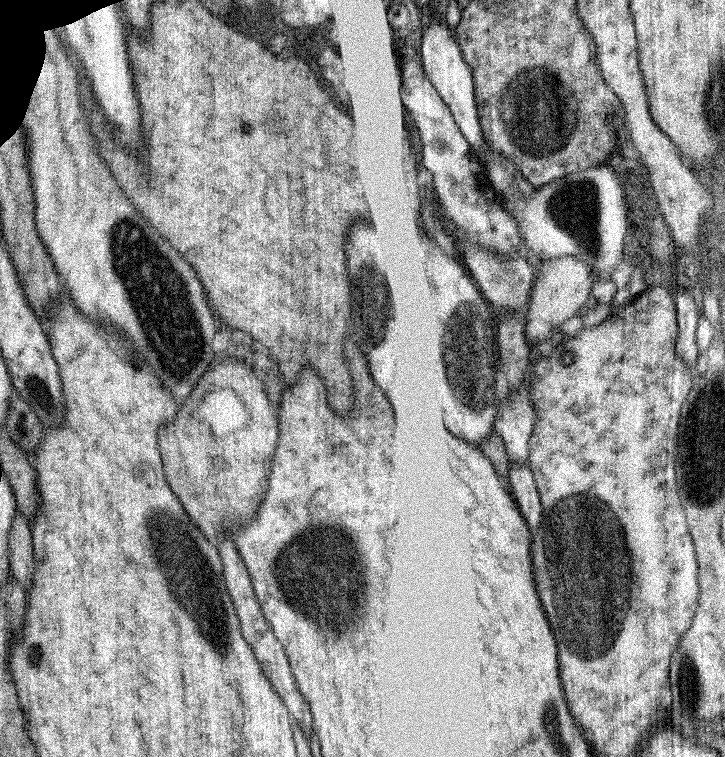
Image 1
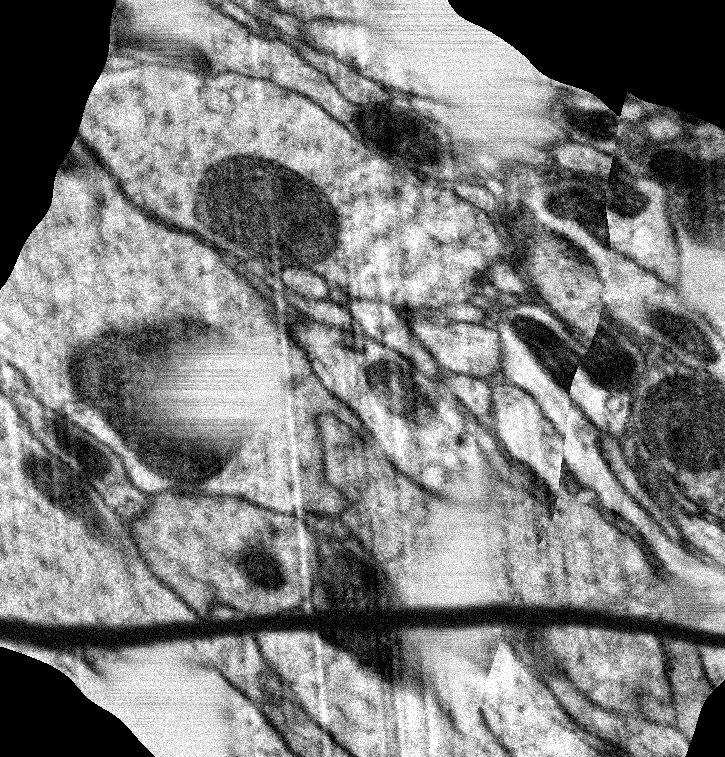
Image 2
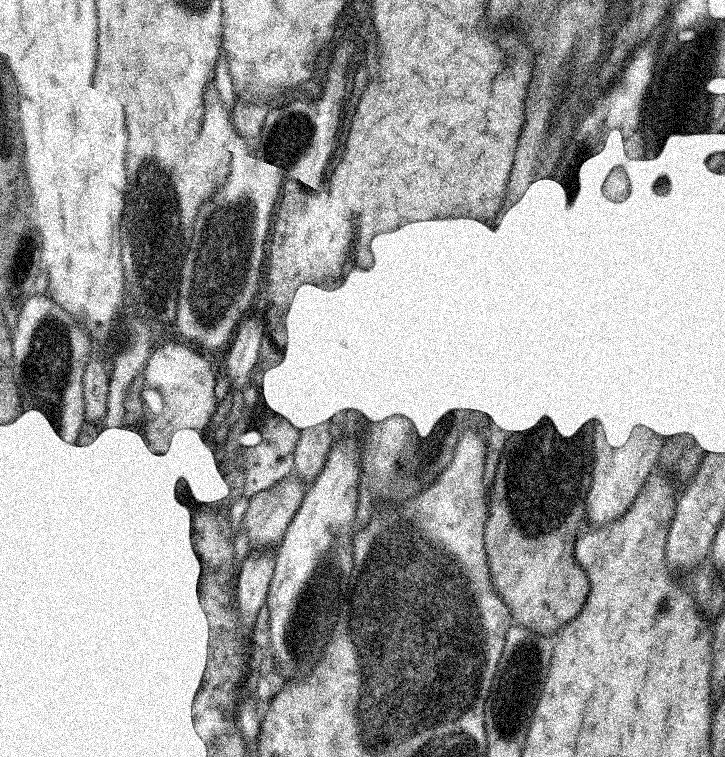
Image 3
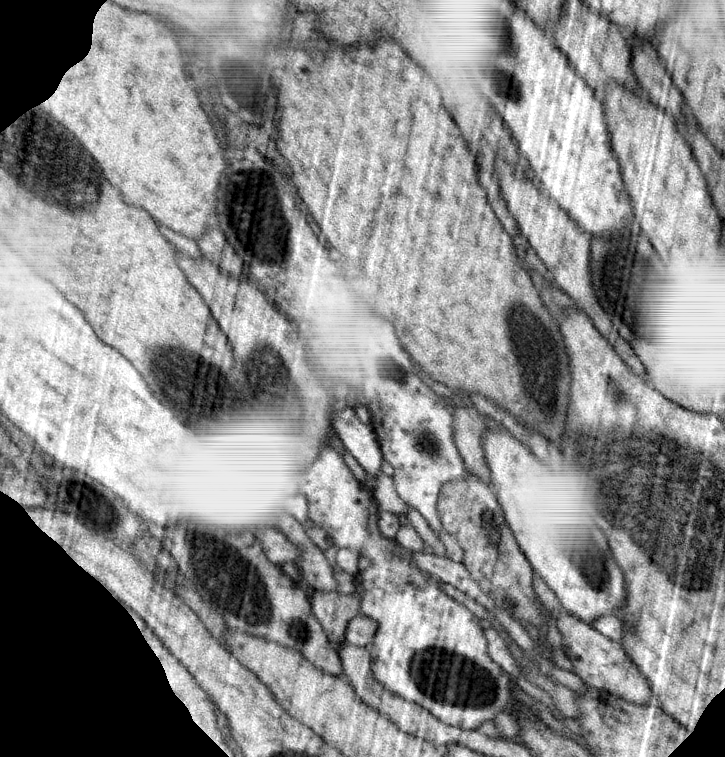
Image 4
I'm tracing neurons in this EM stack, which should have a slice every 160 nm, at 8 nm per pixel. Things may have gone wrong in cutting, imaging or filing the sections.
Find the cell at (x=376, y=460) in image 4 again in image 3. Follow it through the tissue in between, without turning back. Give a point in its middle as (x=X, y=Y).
(x=245, y=353)

